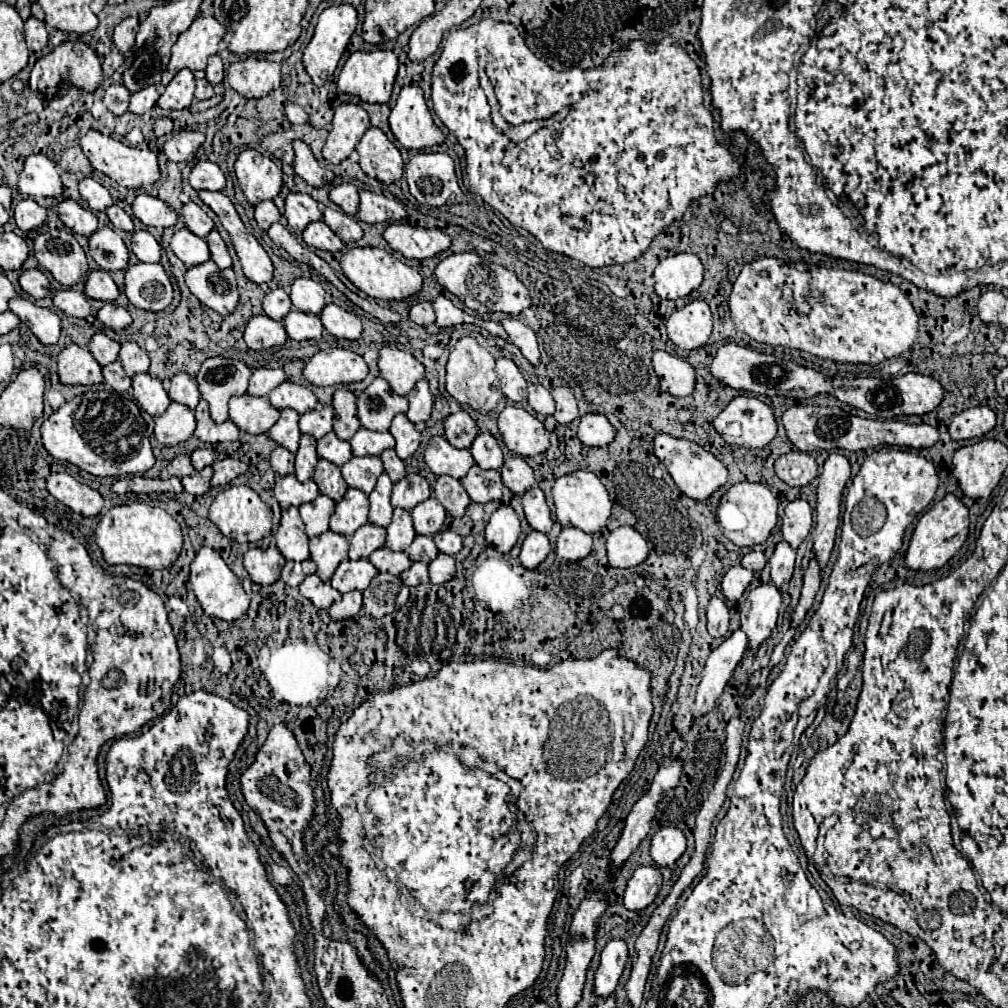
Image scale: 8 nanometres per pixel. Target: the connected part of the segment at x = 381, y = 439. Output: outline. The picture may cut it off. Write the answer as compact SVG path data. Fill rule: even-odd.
M362 427L350 439L350 445L354 455L380 455L384 449L394 447L394 437L390 431L370 431Z

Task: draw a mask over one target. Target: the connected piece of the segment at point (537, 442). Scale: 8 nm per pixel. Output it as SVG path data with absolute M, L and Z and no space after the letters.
M506 407L498 417L498 429L506 447L522 457L536 457L550 447L544 423L522 407Z

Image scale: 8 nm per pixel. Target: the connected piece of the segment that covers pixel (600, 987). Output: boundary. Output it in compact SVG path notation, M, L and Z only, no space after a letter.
M612 939L600 953L602 961L596 971L594 991L598 997L608 997L614 993L618 979L622 977L622 971L628 963L628 945L624 939Z

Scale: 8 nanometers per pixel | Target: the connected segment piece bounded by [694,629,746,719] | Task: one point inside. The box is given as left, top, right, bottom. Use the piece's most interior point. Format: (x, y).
(723, 660)

